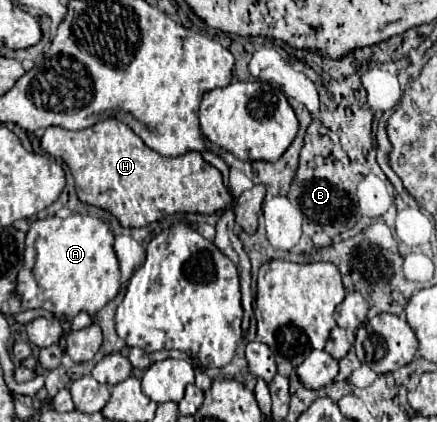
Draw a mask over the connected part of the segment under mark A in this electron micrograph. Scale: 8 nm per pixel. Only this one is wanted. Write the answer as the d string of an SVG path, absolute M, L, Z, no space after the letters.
M72 214L68 218L34 220L26 234L24 266L18 272L22 306L44 308L56 318L72 320L80 310L90 316L110 302L120 288L120 270L110 228L94 216Z

